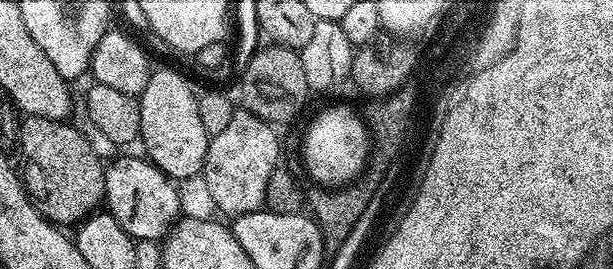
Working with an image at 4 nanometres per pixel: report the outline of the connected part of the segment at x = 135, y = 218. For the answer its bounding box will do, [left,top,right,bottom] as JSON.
[103,157,180,240]

